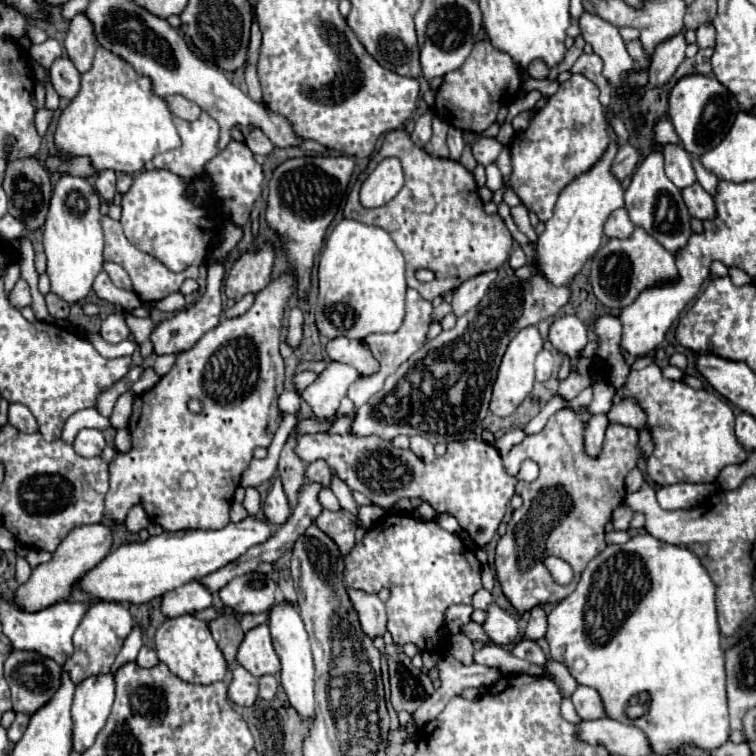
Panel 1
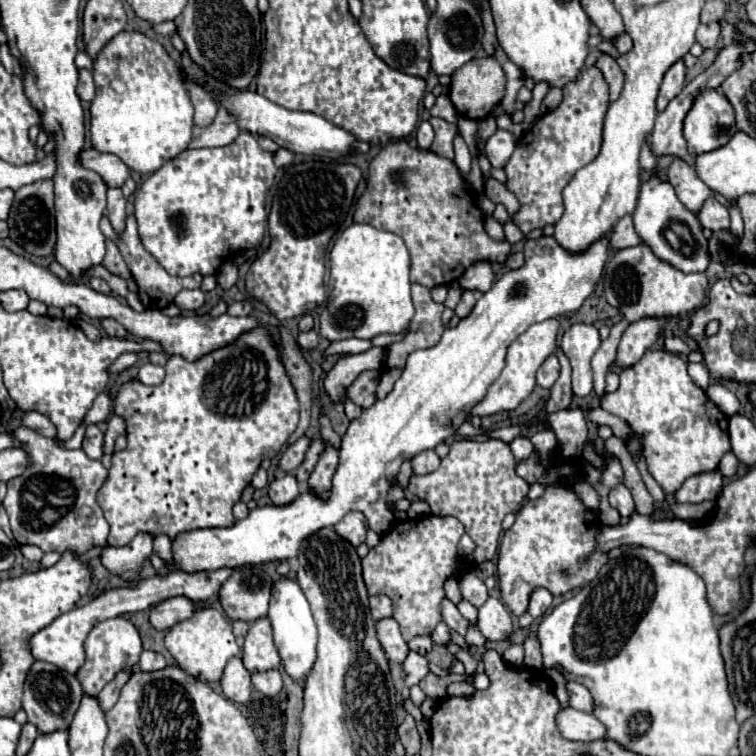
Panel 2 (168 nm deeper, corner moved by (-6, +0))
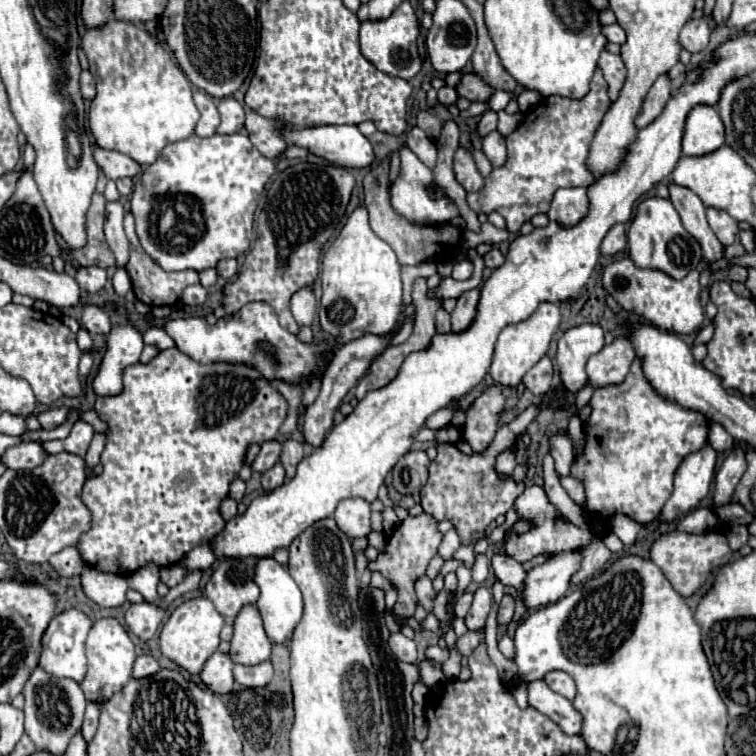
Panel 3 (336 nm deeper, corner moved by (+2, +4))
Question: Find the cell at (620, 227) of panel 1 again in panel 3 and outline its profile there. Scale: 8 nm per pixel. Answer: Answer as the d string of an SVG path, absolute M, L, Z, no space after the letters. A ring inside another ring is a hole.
M616 224L604 236L604 240L600 244L600 254L602 256L616 256L616 254L624 252L624 248L626 248L626 228L624 228L624 224Z

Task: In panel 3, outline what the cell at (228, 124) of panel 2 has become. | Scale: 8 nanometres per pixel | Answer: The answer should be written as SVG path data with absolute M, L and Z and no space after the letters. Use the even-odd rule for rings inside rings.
M222 98L218 104L218 112L222 116L218 134L236 134L236 132L244 130L244 108L238 100Z

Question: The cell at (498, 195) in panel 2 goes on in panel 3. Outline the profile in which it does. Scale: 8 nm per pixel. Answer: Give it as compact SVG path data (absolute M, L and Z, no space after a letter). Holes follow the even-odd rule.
M462 146L454 152L454 176L464 186L466 192L480 190L482 184L484 184L484 178L476 170L472 154L466 148L462 148Z

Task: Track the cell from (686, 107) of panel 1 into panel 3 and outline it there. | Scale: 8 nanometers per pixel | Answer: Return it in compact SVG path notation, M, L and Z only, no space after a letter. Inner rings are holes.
M696 106L686 118L684 156L706 156L724 144L724 124L716 106Z

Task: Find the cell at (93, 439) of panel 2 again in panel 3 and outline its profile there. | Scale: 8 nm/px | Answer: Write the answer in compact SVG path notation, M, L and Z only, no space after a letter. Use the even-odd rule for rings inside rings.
M78 420L72 430L70 436L64 440L52 440L52 442L42 442L42 446L46 448L48 454L58 454L58 452L72 452L76 456L86 456L86 450L90 446L90 440L94 436L94 430L90 424Z

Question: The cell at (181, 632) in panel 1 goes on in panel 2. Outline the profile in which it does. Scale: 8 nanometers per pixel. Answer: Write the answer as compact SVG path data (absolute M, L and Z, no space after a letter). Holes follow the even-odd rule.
M200 608L194 618L178 622L174 628L170 628L166 634L166 648L184 672L210 684L220 682L228 660L242 654L232 634L232 622L216 608Z

